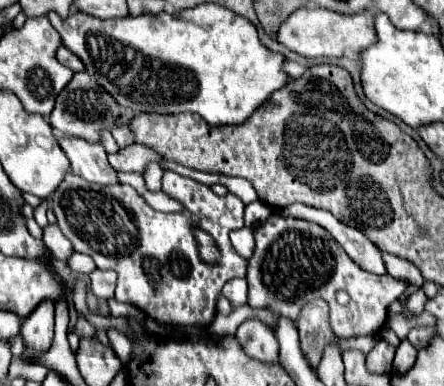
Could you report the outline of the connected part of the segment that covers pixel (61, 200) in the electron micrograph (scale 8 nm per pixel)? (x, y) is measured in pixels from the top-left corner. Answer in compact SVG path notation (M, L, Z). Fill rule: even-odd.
M165 171L163 191L181 201L185 205L185 211L161 213L151 209L147 201L131 185L117 183L111 187L101 187L97 183L87 183L85 179L79 179L75 173L67 173L61 187L57 187L53 193L53 211L59 229L73 243L75 251L91 255L99 269L115 269L119 273L119 285L117 285L119 301L127 301L135 307L141 307L141 311L159 325L205 327L211 325L217 315L217 301L225 281L231 277L245 277L247 273L247 259L233 249L228 239L231 229L243 227L245 205L231 193L227 193L227 197L219 197L211 191L211 187L201 185L187 177L179 177L175 171ZM195 225L207 229L207 233L215 239L221 251L221 257L213 267L205 265L197 255L197 243L193 237Z

